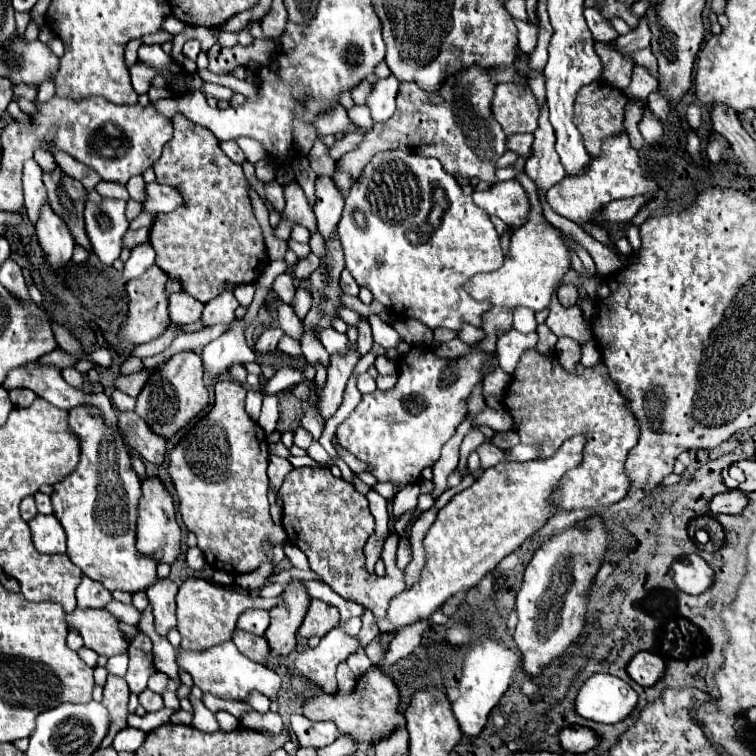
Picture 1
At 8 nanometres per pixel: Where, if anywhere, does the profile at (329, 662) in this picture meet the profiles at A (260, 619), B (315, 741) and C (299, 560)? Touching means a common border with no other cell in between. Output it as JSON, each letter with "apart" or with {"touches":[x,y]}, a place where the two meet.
{"A":"apart","B":"apart","C":"apart"}

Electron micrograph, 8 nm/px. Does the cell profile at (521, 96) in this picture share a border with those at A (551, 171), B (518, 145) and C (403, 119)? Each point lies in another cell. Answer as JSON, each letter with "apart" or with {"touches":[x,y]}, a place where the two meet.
{"A":{"touches":[537,119]},"B":{"touches":[520,132]},"C":{"touches":[493,113]}}

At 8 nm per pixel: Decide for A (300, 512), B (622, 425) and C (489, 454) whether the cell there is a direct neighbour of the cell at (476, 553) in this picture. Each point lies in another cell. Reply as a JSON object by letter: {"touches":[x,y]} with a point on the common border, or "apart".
{"A":{"touches":[388,606]},"B":{"touches":[569,469]},"C":{"touches":[490,467]}}

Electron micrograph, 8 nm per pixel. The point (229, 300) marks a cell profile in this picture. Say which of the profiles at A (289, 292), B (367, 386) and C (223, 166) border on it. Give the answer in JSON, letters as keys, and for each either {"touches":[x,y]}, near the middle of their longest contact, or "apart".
{"A":"apart","B":"apart","C":{"touches":[214,298]}}

